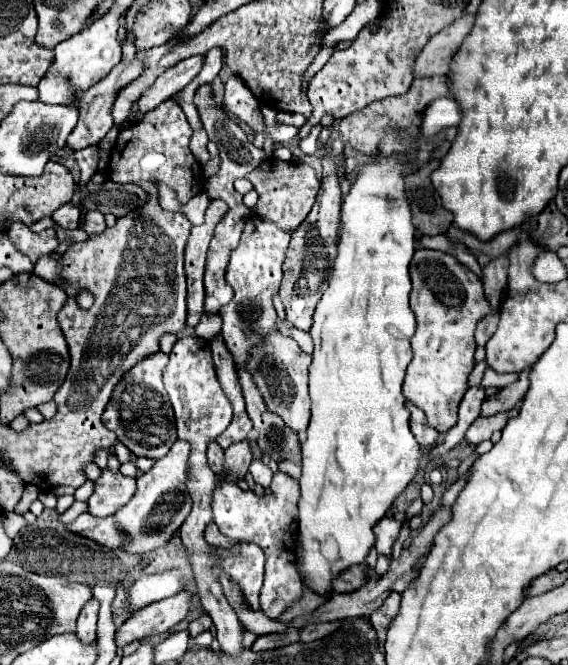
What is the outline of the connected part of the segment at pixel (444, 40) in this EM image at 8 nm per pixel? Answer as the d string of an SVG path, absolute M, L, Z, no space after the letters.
M463 11L451 25L443 27L437 35L429 39L415 63L415 77L433 77L447 75L451 71L451 63L455 53L459 51L463 39L473 29L477 13Z

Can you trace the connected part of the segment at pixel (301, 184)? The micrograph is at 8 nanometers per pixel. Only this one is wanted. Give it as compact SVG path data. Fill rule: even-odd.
M267 157L257 169L253 169L247 175L247 179L253 183L255 191L259 193L257 201L259 215L271 219L283 231L293 233L299 227L299 223L309 215L321 183L317 179L315 169L305 163L271 163L271 159L275 157Z

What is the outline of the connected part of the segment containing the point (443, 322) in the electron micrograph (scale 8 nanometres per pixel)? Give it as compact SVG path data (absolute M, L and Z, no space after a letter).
M417 249L409 267L413 289L411 289L411 309L417 319L417 329L411 339L413 347L413 361L407 367L405 383L403 383L403 395L407 401L417 405L419 409L425 411L427 421L433 429L437 431L447 431L455 425L457 421L457 407L459 401L463 399L467 391L467 377L473 371L475 365L475 325L479 319L483 319L491 307L485 299L481 279L469 271L465 265L461 265L455 257L441 253L441 251L431 251L431 249Z

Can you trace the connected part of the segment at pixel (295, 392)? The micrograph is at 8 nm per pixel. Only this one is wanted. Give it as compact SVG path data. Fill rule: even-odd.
M281 331L271 333L265 339L265 343L253 351L253 357L249 359L247 365L247 369L257 379L257 387L261 389L269 411L279 413L283 421L299 435L305 433L311 417L311 399L307 391L309 365L311 365L311 355L305 353L291 337L283 335Z

